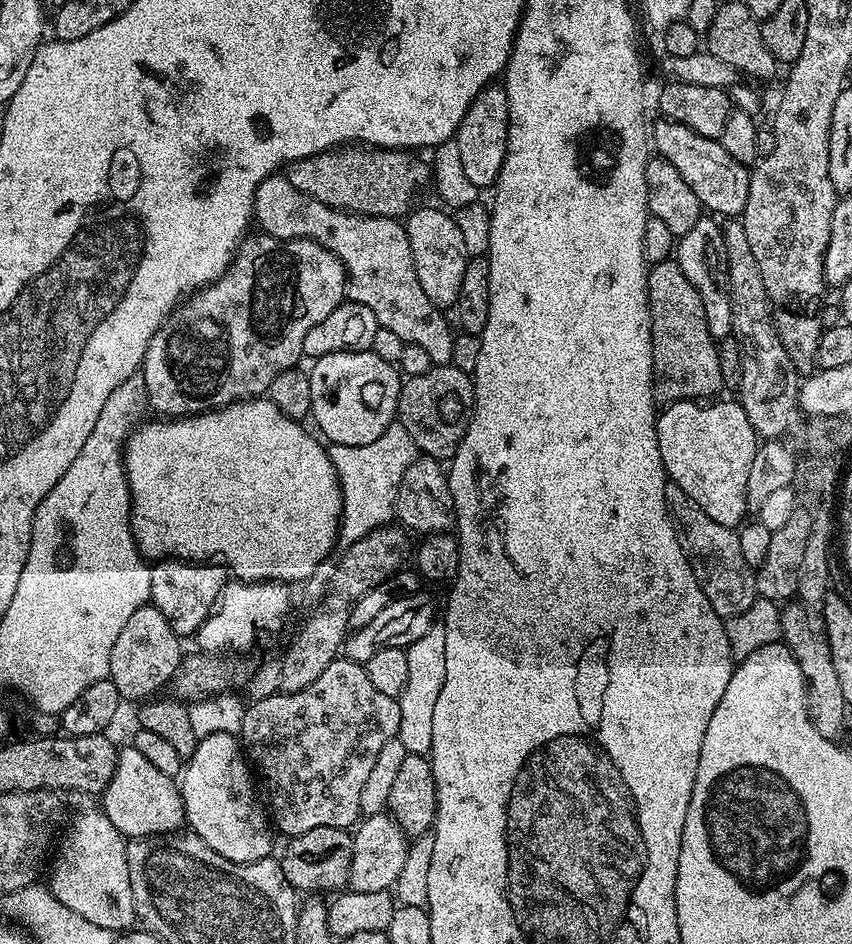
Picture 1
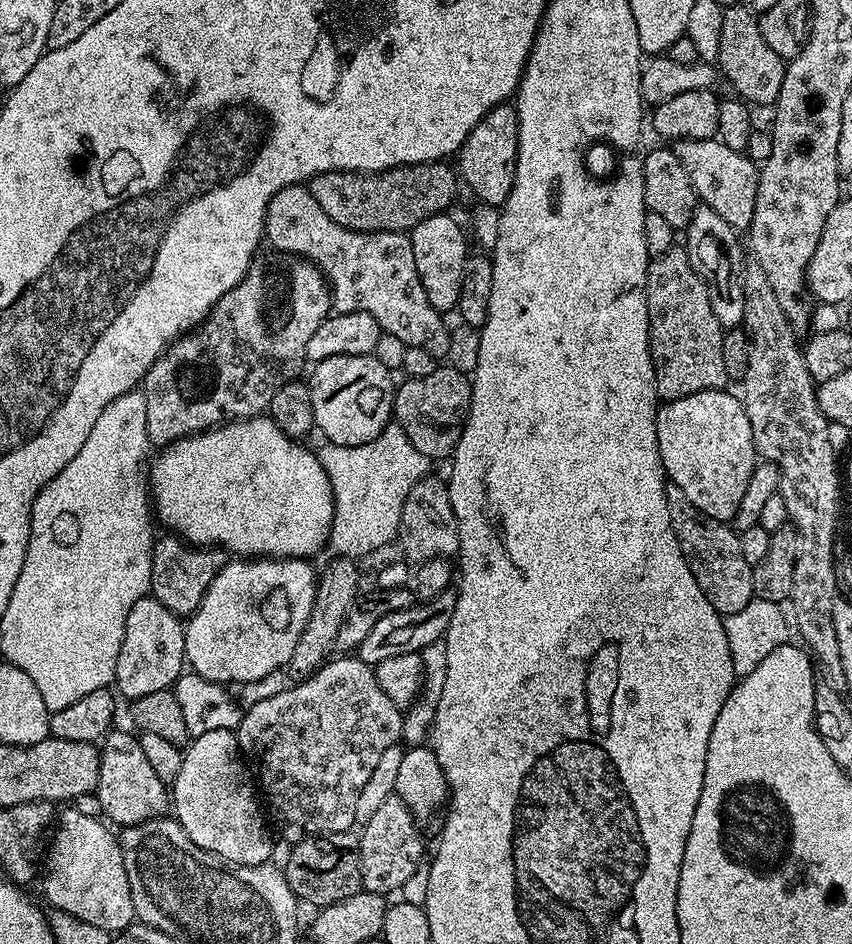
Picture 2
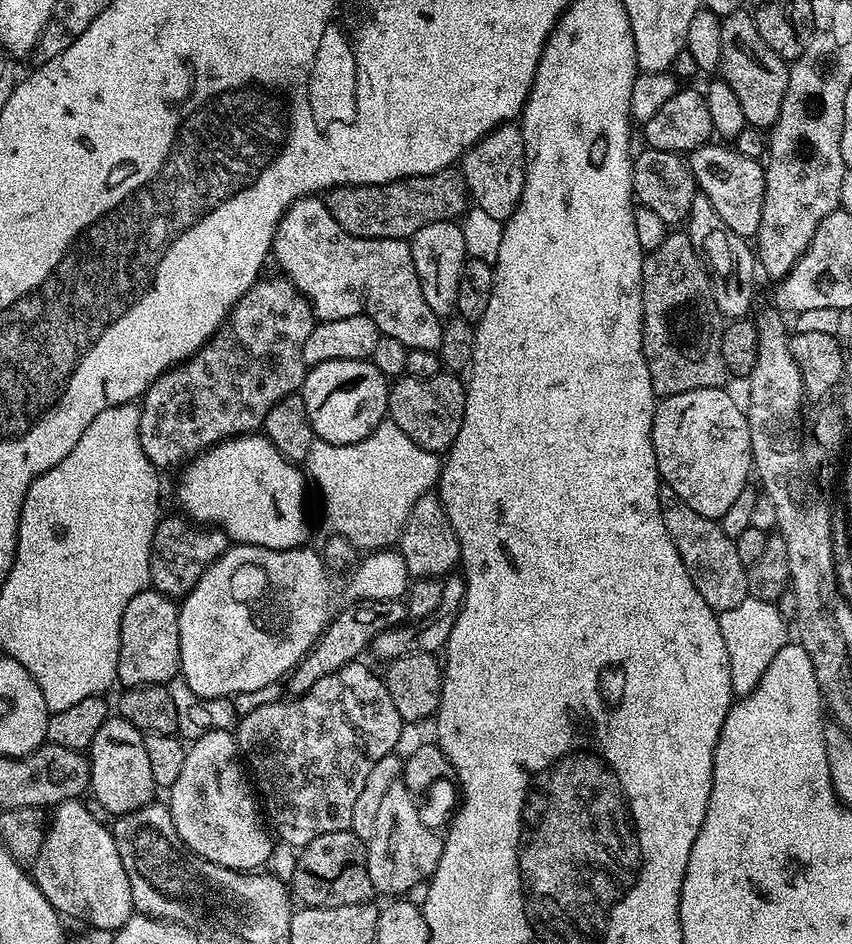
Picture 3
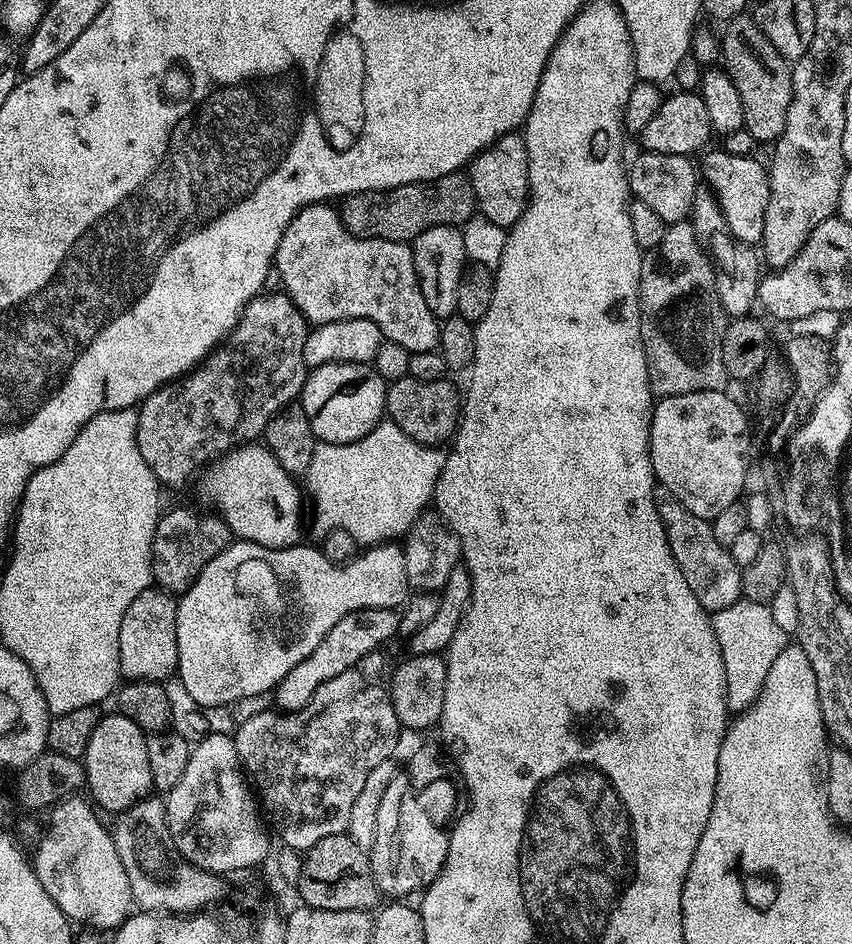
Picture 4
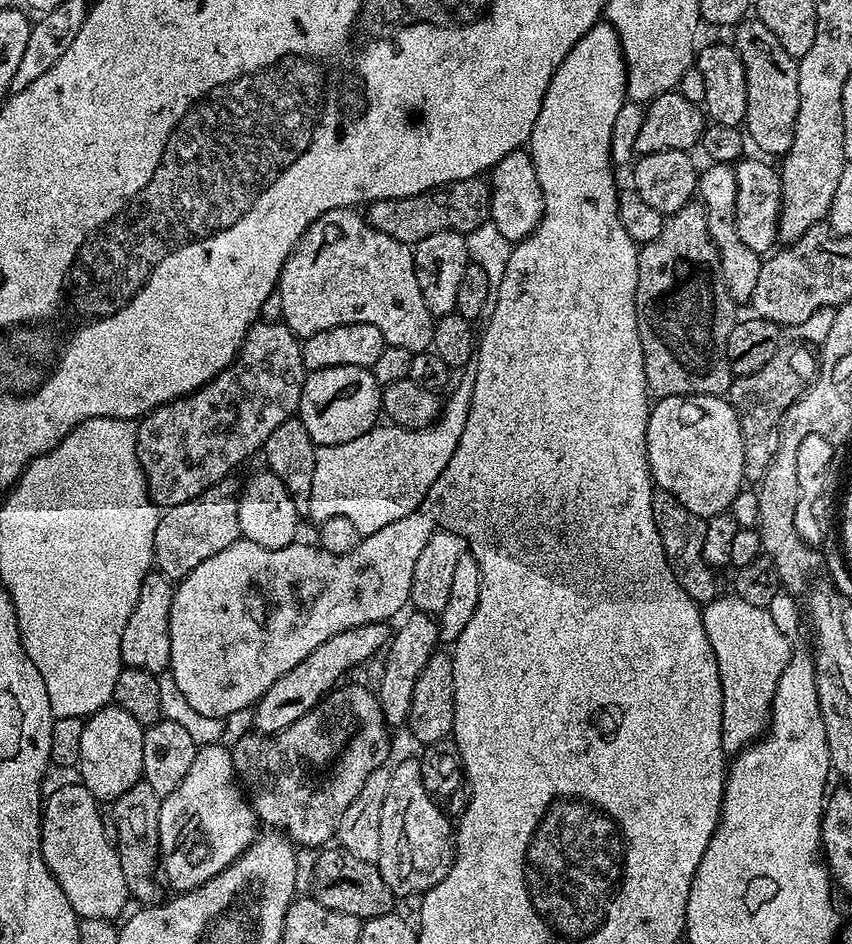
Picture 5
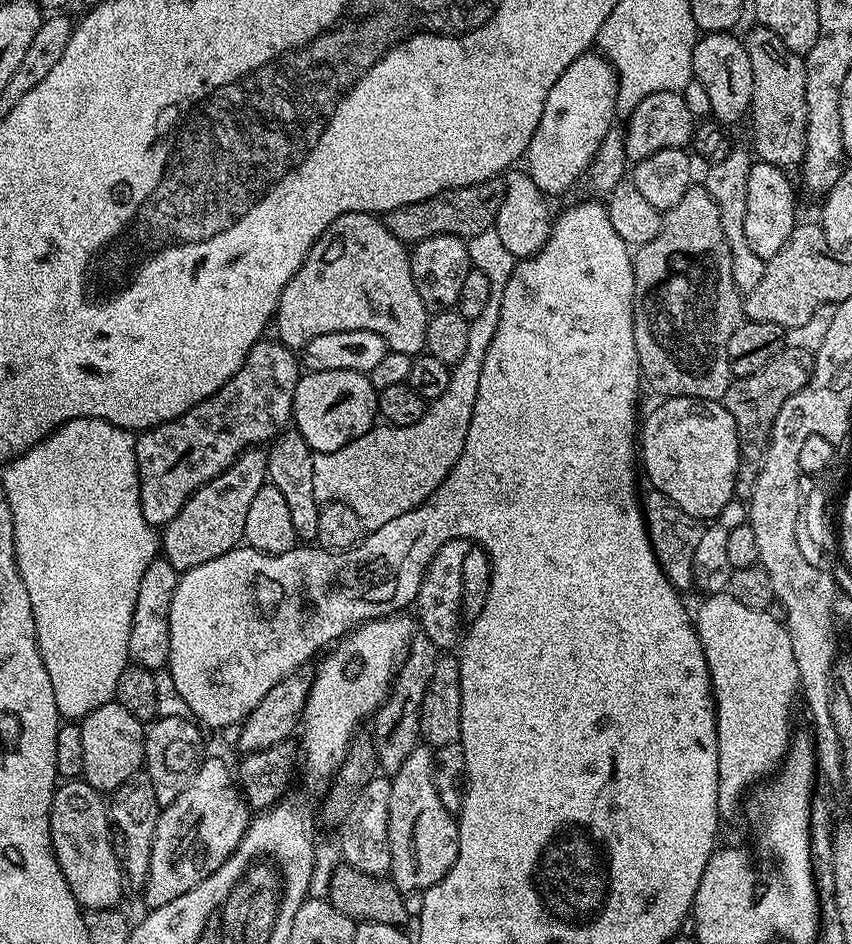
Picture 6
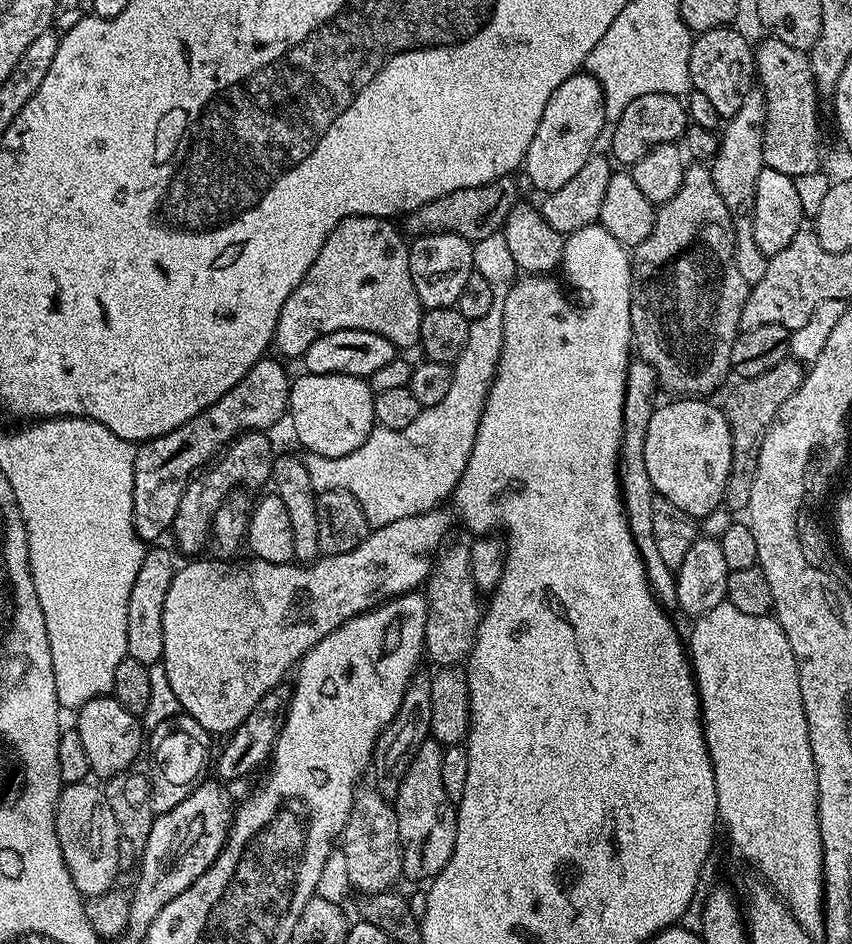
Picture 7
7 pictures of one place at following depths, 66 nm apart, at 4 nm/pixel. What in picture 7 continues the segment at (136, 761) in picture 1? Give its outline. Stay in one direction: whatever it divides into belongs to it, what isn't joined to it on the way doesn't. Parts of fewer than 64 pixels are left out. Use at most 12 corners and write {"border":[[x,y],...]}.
{"border":[[111,695],[75,713],[91,775],[129,771],[141,721]]}

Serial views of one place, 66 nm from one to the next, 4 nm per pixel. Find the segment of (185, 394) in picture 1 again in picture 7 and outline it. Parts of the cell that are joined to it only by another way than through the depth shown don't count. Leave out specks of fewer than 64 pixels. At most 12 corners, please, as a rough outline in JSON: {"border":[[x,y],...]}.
{"border":[[290,375],[238,386],[136,448],[132,521],[171,529],[188,481],[243,432],[285,419]]}

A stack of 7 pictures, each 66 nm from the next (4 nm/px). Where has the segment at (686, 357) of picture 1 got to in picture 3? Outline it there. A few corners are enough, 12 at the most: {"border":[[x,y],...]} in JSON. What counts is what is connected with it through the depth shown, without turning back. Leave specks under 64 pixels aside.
{"border":[[687,231],[642,266],[657,397],[724,388],[726,323]]}

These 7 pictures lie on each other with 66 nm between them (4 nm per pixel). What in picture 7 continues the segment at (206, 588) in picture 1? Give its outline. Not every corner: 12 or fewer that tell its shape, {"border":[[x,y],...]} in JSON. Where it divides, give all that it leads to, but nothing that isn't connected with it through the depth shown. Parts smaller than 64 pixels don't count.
{"border":[[267,431],[243,432],[188,481],[170,529],[177,549],[209,547],[239,484],[271,481]]}

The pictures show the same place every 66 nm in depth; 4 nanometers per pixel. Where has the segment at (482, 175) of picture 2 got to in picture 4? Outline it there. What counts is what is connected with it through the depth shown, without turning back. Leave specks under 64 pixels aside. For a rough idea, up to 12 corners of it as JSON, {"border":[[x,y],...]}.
{"border":[[519,131],[475,156],[466,175],[479,215],[506,230],[528,208]]}

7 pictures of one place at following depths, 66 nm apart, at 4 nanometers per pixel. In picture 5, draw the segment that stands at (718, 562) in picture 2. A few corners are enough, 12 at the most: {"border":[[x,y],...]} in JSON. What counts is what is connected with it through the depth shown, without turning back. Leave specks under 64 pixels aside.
{"border":[[652,493],[654,526],[678,586],[703,606],[721,595],[702,554],[705,517]]}

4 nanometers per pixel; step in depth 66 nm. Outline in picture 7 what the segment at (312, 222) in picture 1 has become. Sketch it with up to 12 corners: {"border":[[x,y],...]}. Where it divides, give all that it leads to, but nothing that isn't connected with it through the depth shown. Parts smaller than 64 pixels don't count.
{"border":[[383,216],[334,226],[274,348],[370,330],[419,345],[409,245]]}

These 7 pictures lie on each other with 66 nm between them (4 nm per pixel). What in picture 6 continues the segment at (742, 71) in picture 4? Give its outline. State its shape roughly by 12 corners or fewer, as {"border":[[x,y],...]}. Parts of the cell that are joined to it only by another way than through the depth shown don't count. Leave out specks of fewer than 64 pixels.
{"border":[[774,30],[743,33],[757,161],[806,150],[806,70]]}

